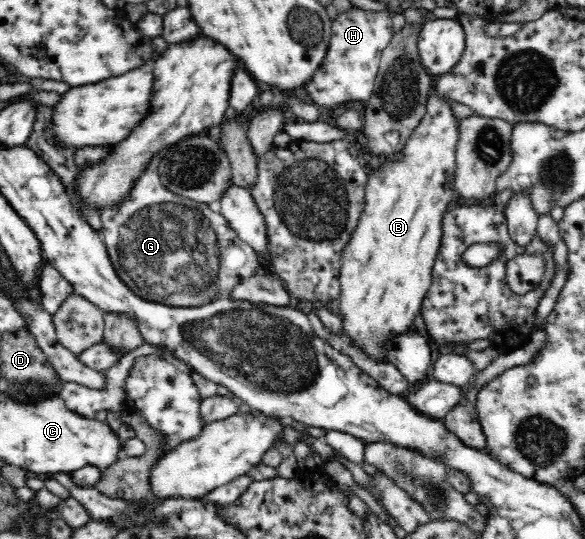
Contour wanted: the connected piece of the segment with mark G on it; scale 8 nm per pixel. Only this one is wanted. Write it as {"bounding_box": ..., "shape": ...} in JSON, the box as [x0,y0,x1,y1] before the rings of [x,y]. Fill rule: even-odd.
{"bounding_box":[98,152,266,307],"shape":[[[160,152],[150,156],[147,168],[134,182],[128,196],[118,204],[110,204],[98,210],[102,225],[100,234],[110,262],[126,287],[150,302],[175,307],[198,307],[219,298],[229,298],[237,284],[266,271],[265,267],[258,262],[256,251],[238,237],[221,212],[214,212],[207,204],[170,192],[159,174],[160,162]]]}

